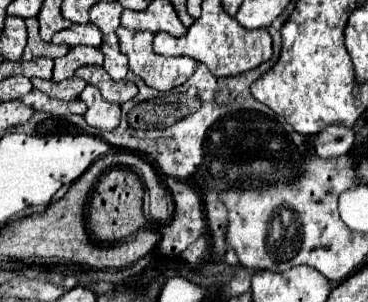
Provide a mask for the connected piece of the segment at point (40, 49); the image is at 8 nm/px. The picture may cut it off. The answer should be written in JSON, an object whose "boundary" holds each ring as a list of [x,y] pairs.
{"boundary":[[[35,17],[27,19],[25,23],[27,23],[27,31],[29,31],[29,41],[27,41],[27,49],[25,49],[27,55],[23,55],[23,59],[27,59],[27,61],[37,59],[37,57],[53,57],[53,59],[57,59],[57,57],[67,55],[69,47],[47,43],[47,41],[41,39],[41,35],[39,35],[39,23],[37,23]]]}

